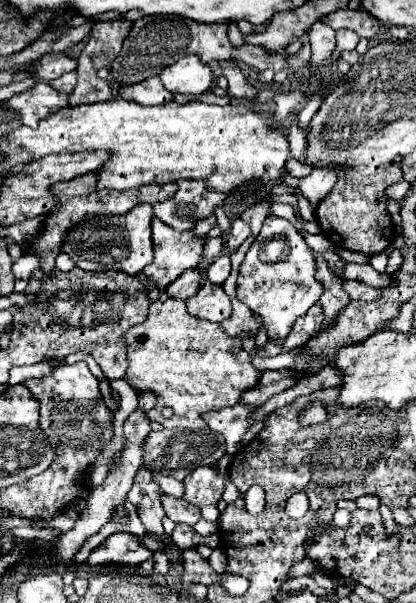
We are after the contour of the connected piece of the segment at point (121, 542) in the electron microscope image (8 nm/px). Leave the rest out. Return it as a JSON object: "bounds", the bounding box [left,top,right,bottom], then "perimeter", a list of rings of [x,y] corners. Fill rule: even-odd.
{"bounds":[89,532,153,570],"perimeter":[[[115,532],[103,544],[99,544],[91,556],[89,564],[97,570],[103,570],[109,562],[119,562],[127,566],[135,566],[151,558],[153,552],[147,550],[143,540],[131,532]]]}

